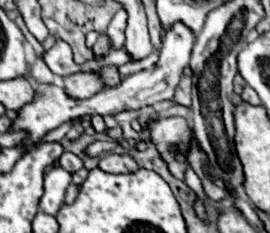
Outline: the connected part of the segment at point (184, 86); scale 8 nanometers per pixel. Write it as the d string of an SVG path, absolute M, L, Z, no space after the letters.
M184 75L184 77L180 79L180 83L178 83L176 91L174 91L174 97L172 97L172 101L174 101L176 105L190 107L190 83L192 83L192 79L190 79L188 75Z

